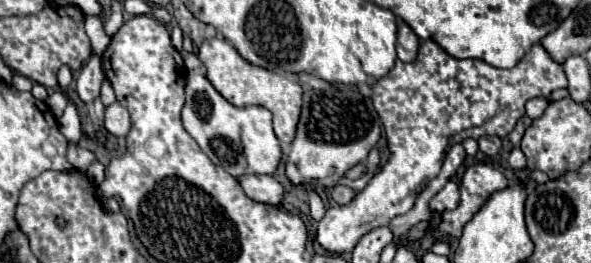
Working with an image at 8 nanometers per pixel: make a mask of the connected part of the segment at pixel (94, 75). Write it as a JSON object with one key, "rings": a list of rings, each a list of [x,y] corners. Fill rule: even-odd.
{"rings":[[[91,55],[89,61],[81,67],[79,77],[77,77],[77,93],[79,93],[81,101],[91,103],[95,97],[99,97],[101,81],[103,81],[101,57],[99,55]]]}

